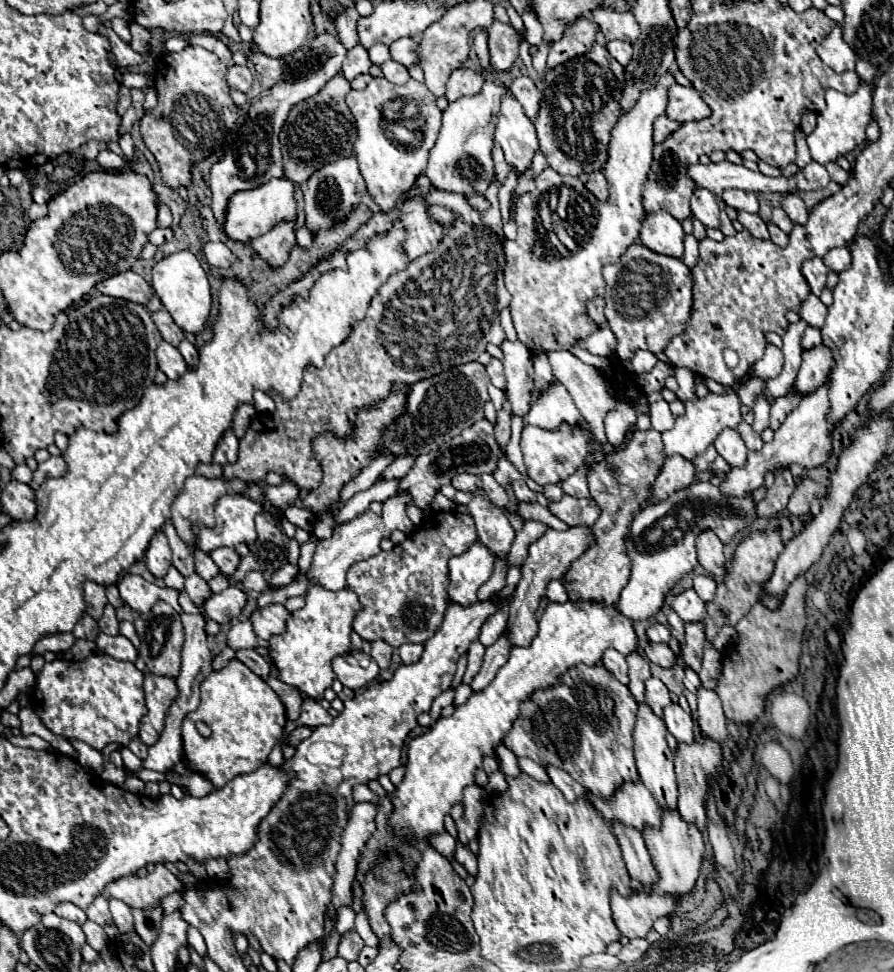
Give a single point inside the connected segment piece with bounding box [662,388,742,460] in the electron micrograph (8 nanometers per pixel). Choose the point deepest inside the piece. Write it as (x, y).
(704, 418)

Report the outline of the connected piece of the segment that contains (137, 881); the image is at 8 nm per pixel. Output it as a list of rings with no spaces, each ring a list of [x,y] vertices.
[[[156,864],[156,870],[146,876],[122,876],[114,884],[108,884],[102,892],[106,898],[116,898],[126,902],[136,910],[150,910],[150,906],[158,906],[162,898],[172,892],[182,892],[182,882],[164,866]]]

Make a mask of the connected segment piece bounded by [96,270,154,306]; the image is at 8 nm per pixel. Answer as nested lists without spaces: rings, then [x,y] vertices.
[[[132,270],[110,276],[108,280],[100,282],[96,288],[102,294],[122,298],[122,300],[130,300],[130,302],[136,302],[136,304],[142,304],[142,306],[146,306],[148,300],[154,296],[152,286],[142,276],[134,274]]]

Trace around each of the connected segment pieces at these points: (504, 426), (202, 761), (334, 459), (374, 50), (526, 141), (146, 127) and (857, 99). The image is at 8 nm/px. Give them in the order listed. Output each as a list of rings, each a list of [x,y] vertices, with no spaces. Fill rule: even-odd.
[[[508,402],[504,404],[502,410],[498,410],[498,422],[496,422],[496,440],[498,444],[508,444],[510,440],[510,406]]]
[[[230,660],[222,670],[214,670],[208,678],[202,680],[200,686],[200,706],[198,710],[190,712],[182,722],[182,748],[184,748],[184,760],[188,770],[202,774],[208,778],[216,790],[220,790],[226,782],[230,782],[238,774],[248,774],[258,770],[262,764],[266,764],[274,744],[282,738],[286,726],[286,710],[280,702],[278,694],[260,678],[256,676],[248,666],[244,666],[240,660]],[[196,722],[204,722],[212,734],[208,738],[200,736],[196,730]]]
[[[394,386],[394,392],[382,400],[378,406],[374,406],[372,410],[362,410],[358,412],[358,428],[354,432],[354,438],[348,438],[348,440],[338,440],[330,434],[324,434],[324,436],[318,436],[314,440],[314,452],[316,452],[316,458],[320,460],[322,464],[322,470],[324,470],[324,480],[322,484],[308,492],[308,496],[304,498],[304,504],[314,512],[318,514],[320,510],[328,508],[340,494],[340,488],[350,482],[364,466],[368,466],[374,458],[378,458],[378,446],[380,446],[380,430],[384,426],[388,426],[394,418],[398,418],[402,412],[404,412],[404,406],[406,406],[406,394],[408,394],[408,388],[404,386]]]
[[[378,44],[378,46],[372,46],[370,48],[370,60],[374,64],[382,64],[386,60],[390,60],[390,48],[386,44]]]
[[[504,96],[502,98],[502,108],[500,108],[500,114],[498,114],[498,126],[496,126],[496,142],[502,146],[504,154],[506,154],[506,162],[510,166],[510,174],[506,178],[506,182],[502,184],[500,188],[500,206],[504,210],[504,216],[508,212],[508,206],[510,206],[510,194],[512,190],[518,186],[520,182],[520,174],[524,170],[530,168],[530,162],[534,158],[536,152],[540,152],[540,146],[538,146],[538,136],[536,136],[536,128],[534,128],[534,122],[524,114],[522,106],[518,100],[510,98],[510,96]]]
[[[190,46],[182,52],[168,52],[160,58],[156,72],[154,72],[154,88],[158,94],[158,104],[154,110],[150,110],[142,120],[140,120],[140,134],[146,144],[146,148],[154,154],[162,180],[168,188],[180,188],[180,186],[190,186],[192,184],[192,172],[190,168],[208,158],[212,152],[220,148],[224,142],[224,136],[234,128],[236,118],[238,118],[238,106],[234,104],[230,96],[230,86],[226,82],[226,70],[228,66],[222,66],[220,58],[204,48]]]
[[[860,80],[860,86],[854,94],[842,94],[838,90],[832,90],[832,94],[830,92],[826,94],[828,106],[824,112],[818,114],[818,126],[808,136],[808,148],[810,148],[812,160],[820,164],[834,162],[838,156],[844,156],[854,148],[866,144],[866,126],[874,118],[872,96],[874,96],[874,86],[864,80]]]

